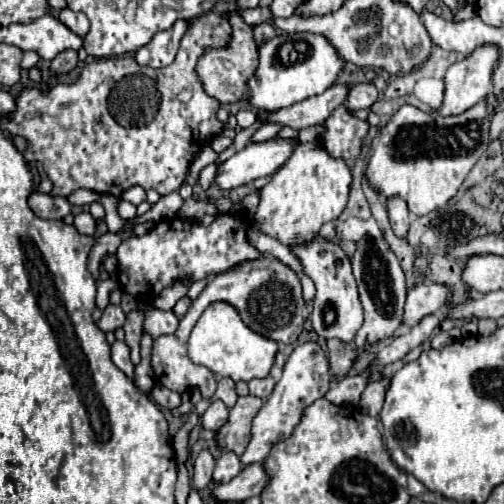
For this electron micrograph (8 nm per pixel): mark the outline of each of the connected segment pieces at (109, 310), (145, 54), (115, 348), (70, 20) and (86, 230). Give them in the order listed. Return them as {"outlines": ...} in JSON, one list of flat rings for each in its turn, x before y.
{"outlines":[[[113,304,105,308,101,320,97,322,97,326,103,332,115,332,117,328,123,328,123,324,125,324,125,312,121,310,121,306,113,306]],[[177,24,153,36,153,40,135,52,135,60,141,66,163,68,169,66,177,56]],[[117,340,117,342,111,346,111,358,113,358,115,366,121,368,129,378,135,376,135,366,133,366,133,362,129,360,129,346,127,346,125,342,119,342,119,340]],[[65,8,65,10,61,10,59,20,61,20,69,30,75,30,75,34,81,36,81,38,89,32,89,20,87,20,87,16,85,16,83,12,73,12,73,10]],[[81,212,81,214,75,216,75,228,79,230,79,234,85,234,85,236,87,234,95,236,95,230,97,230,95,220,93,220,93,216,89,212]]]}

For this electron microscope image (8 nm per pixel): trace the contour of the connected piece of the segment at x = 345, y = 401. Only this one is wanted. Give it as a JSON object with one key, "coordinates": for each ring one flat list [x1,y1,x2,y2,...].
{"coordinates":[[367,374,363,376,345,376,337,384,331,386,331,390,325,394,325,398,335,406,357,406,361,392,367,384]]}

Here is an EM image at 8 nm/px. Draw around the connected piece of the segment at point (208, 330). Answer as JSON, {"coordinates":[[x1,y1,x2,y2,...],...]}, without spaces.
{"coordinates":[[211,304,197,320,197,324,189,336,189,342,187,342,187,350,189,350,189,358,195,364,209,368,213,374,227,376,233,382,239,382,239,380,249,382,253,378,269,376,271,366,275,364,277,342,249,330,233,306]]}

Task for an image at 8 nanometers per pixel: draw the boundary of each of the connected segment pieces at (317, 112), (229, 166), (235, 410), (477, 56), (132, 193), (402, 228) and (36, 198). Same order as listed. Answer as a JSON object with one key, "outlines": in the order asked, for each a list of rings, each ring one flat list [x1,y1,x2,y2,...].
{"outlines":[[[335,84,319,96,307,98,303,102,297,102,289,108,281,108,277,112,261,112,261,114,265,114,269,122,279,122,293,130,303,130,325,122,327,116,333,112,333,108,345,104,349,90,351,90,349,84]],[[275,138,265,142,253,142,219,166,219,172,215,174,215,184,221,190,233,190,257,178,269,176,289,160,295,148,295,140]],[[255,396,239,398,237,404,229,410,227,424,217,432,219,448,231,450,237,456,241,456,251,438,251,422,261,406,263,406,261,398,255,398]],[[481,46,471,56,455,62,445,74,445,98,437,110,441,116,457,116,483,100,491,90,491,74,499,60,499,50,495,46]],[[133,186,133,188,129,188,127,192,123,192,121,194,121,200,129,200,131,204,141,204,143,200,147,200,147,192,141,188,141,186]],[[391,196,391,200,387,202,387,210,389,210,389,220,391,220,393,232,397,236,405,236,409,230,409,222,411,222,407,204,403,204,403,200,399,200,399,196]],[[33,192,29,196,29,206,39,218,49,218,49,220,61,220,71,212,71,204,67,198,55,198,51,194,41,194]]]}

